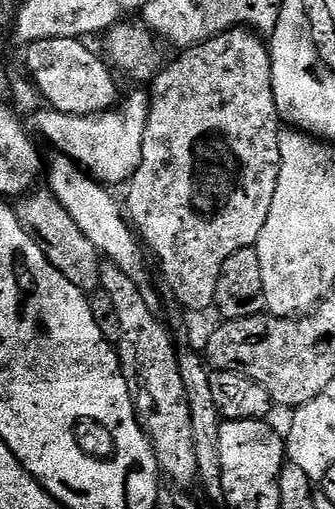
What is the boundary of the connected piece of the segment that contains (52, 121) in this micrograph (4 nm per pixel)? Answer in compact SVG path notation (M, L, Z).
M143 89L135 90L139 91L133 92L124 103L122 100L117 109L103 111L99 115L66 115L60 111L50 109L36 110L34 112L34 115L36 114L36 132L34 131L34 134L40 140L43 138L45 142L52 143L58 154L68 155L76 165L82 167L91 178L99 180L100 183L104 185L112 185L111 183L126 184L141 165L141 145L143 144L145 125L147 124L148 92Z

